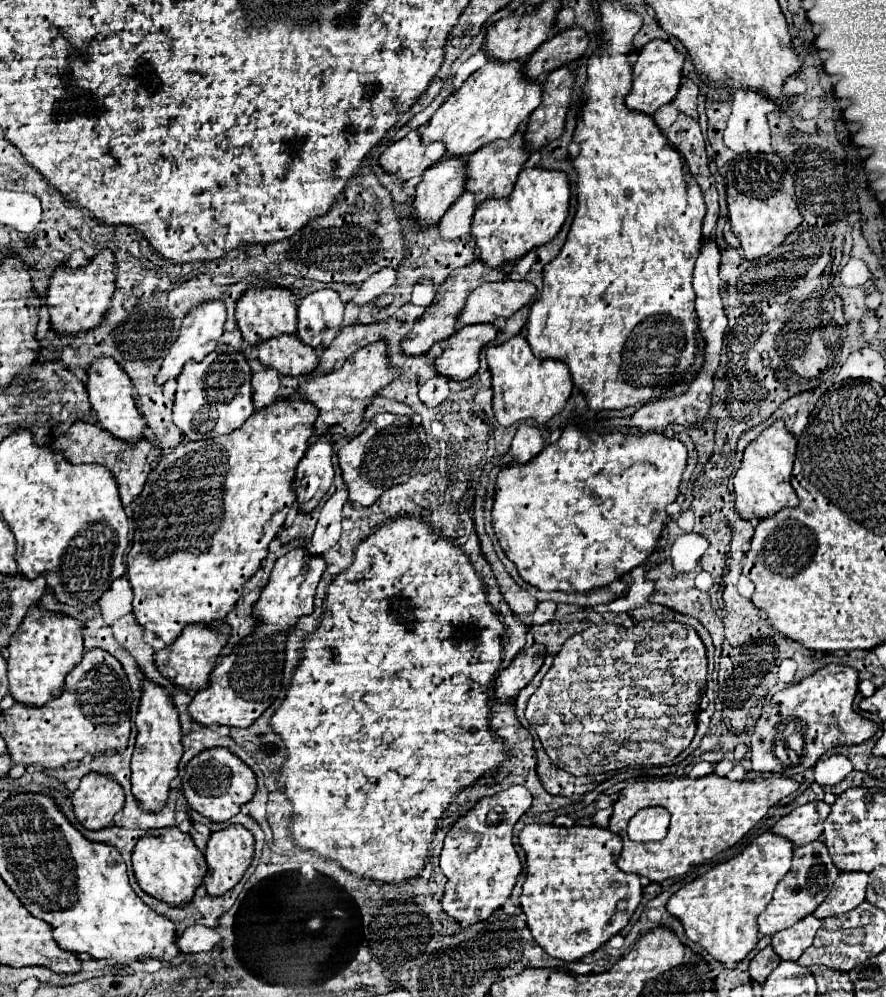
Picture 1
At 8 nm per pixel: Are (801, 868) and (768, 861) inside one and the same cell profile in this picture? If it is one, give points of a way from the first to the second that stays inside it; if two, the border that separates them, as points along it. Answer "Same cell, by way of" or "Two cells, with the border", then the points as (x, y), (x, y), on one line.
Two cells, with the border (761, 936), (758, 929), (758, 917), (766, 910), (768, 903), (772, 901), (772, 897), (779, 887), (780, 881), (790, 871), (794, 851), (797, 846)

